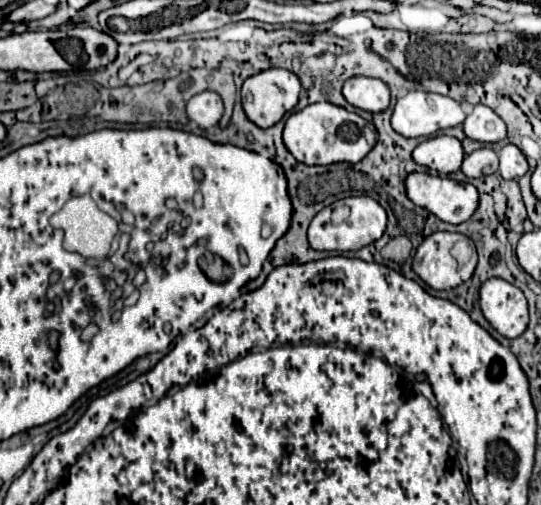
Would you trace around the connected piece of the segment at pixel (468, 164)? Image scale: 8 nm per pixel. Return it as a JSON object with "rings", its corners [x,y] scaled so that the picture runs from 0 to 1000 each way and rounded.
{"rings":[[[891,291],[891,295],[880,295],[876,303],[858,311],[854,343],[869,354],[906,347],[906,343],[917,343],[917,339],[921,339],[921,303],[913,295]]]}

